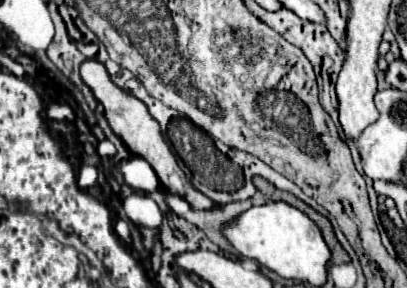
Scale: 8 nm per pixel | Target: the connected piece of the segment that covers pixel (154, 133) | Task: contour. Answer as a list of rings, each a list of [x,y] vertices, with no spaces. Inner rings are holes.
[[[84,60],[80,64],[80,76],[82,76],[84,84],[90,86],[92,94],[96,96],[96,100],[104,106],[104,116],[106,116],[110,128],[114,130],[114,134],[126,144],[126,148],[132,154],[142,156],[152,166],[152,170],[156,172],[160,184],[166,188],[166,192],[184,198],[196,210],[204,210],[204,208],[212,208],[214,206],[214,202],[210,198],[206,198],[202,192],[194,190],[194,186],[188,182],[188,178],[184,176],[182,168],[176,162],[174,152],[166,144],[166,140],[164,140],[164,136],[160,132],[158,122],[154,122],[154,118],[150,118],[144,102],[140,102],[138,98],[134,98],[132,94],[126,94],[124,90],[118,90],[118,86],[114,86],[114,82],[110,80],[104,64],[98,62],[98,60]]]

